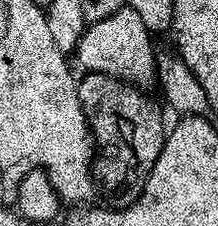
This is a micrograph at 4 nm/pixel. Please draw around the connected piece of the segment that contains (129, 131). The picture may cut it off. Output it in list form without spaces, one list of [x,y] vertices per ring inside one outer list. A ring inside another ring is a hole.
[[[88,73],[79,80],[76,92],[82,101],[82,109],[88,118],[88,126],[92,128],[92,137],[98,158],[94,163],[94,175],[102,191],[112,198],[111,206],[116,209],[126,209],[131,203],[136,203],[144,191],[146,181],[152,170],[156,168],[158,157],[164,148],[164,115],[160,107],[148,95],[143,95],[139,86],[126,83],[102,73]]]

